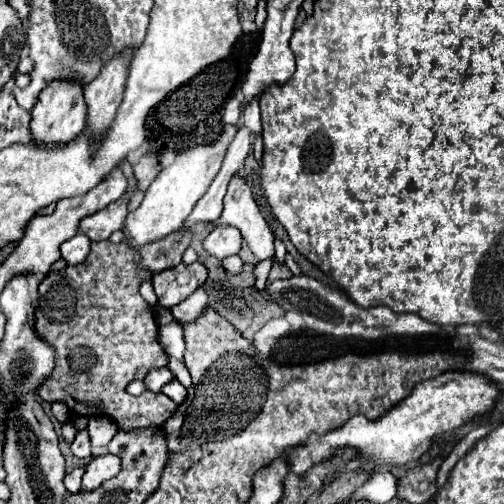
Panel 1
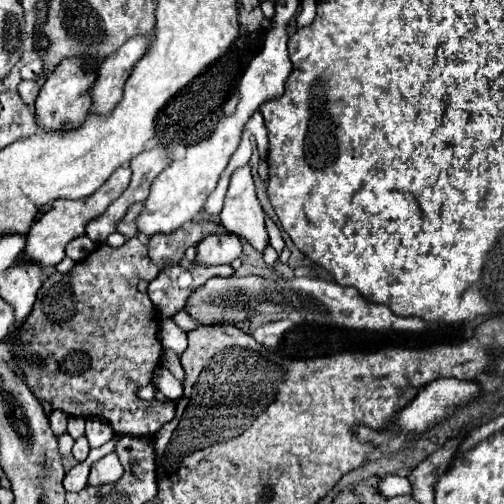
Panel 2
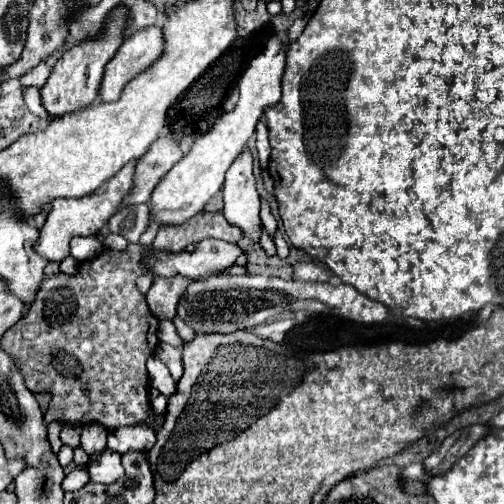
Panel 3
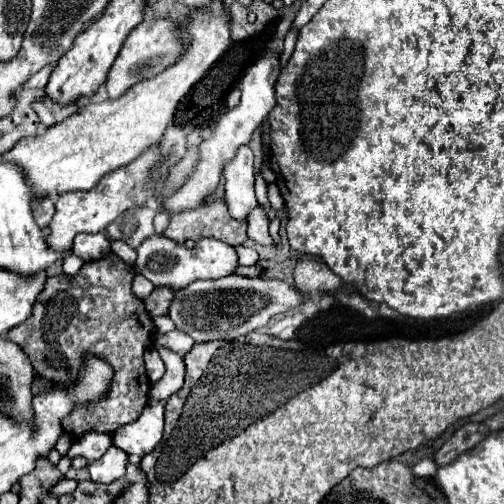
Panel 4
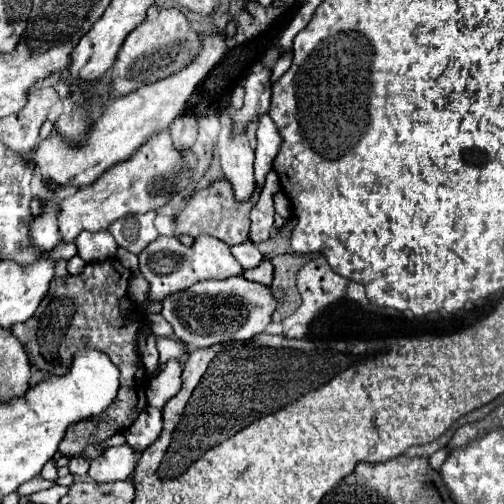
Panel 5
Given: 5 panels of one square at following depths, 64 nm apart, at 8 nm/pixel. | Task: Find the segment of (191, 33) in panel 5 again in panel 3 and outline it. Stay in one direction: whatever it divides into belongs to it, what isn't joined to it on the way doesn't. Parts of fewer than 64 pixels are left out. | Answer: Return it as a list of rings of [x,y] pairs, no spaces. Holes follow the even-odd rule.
[[[150,26],[126,38],[122,46],[116,50],[116,56],[104,68],[104,76],[100,82],[100,100],[118,100],[122,88],[132,80],[132,76],[146,70],[156,58],[160,58],[162,48],[164,38],[162,28],[158,26]]]

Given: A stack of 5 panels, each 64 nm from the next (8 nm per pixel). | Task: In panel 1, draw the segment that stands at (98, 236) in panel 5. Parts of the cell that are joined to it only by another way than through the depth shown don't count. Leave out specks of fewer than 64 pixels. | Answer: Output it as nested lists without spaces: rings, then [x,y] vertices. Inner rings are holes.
[[[76,234],[74,238],[70,238],[68,242],[64,242],[60,246],[60,254],[62,254],[62,260],[68,264],[68,266],[74,266],[74,264],[80,264],[90,252],[90,240],[88,236],[84,234]]]

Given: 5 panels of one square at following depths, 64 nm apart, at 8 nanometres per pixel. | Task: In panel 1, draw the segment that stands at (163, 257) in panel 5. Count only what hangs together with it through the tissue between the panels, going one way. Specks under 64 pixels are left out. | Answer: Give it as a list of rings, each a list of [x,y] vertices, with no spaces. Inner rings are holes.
[[[216,224],[214,230],[210,232],[210,236],[204,240],[204,248],[218,260],[238,254],[240,244],[242,244],[240,230],[232,228],[232,226],[224,226],[224,224]]]

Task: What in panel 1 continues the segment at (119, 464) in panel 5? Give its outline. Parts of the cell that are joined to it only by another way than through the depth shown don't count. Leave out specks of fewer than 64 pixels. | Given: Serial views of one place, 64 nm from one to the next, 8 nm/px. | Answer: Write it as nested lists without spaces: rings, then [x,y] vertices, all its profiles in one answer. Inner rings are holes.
[[[106,454],[106,456],[92,458],[86,464],[80,492],[92,492],[92,490],[100,488],[104,484],[104,480],[110,480],[116,474],[118,474],[118,456]]]

